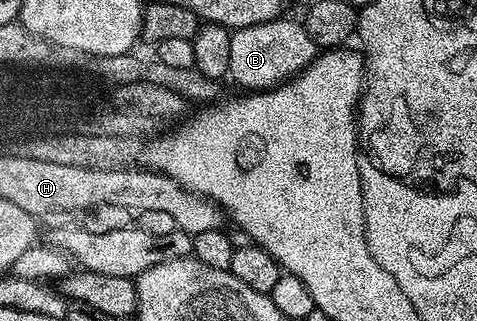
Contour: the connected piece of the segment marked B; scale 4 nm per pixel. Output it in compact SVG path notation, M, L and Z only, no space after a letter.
M276 18L254 27L232 31L229 37L231 45L228 77L245 86L244 89L256 92L281 85L305 70L317 57L319 48L307 34L304 23L291 18Z

